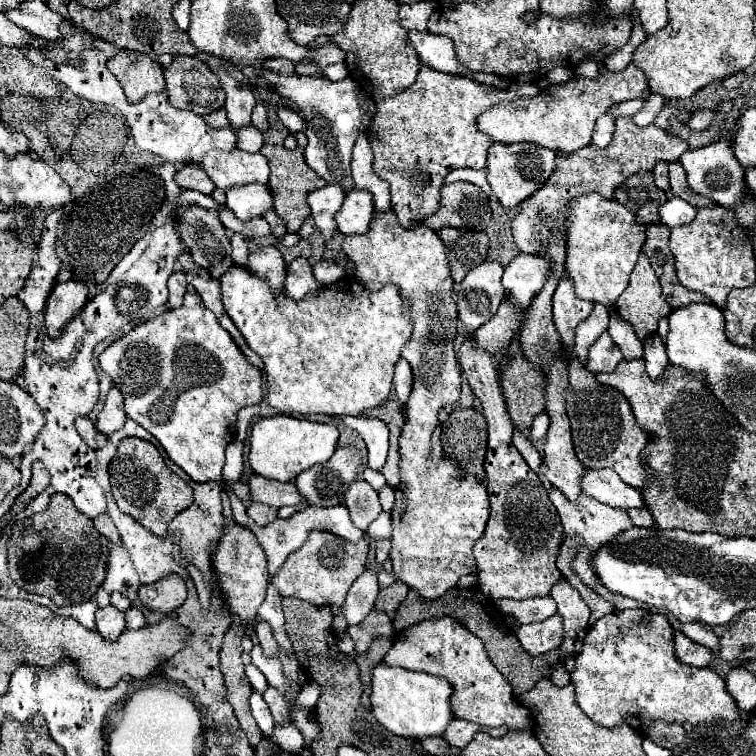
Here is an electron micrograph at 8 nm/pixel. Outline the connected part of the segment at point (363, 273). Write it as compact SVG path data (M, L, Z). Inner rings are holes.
M374 211L374 219L370 223L368 233L364 235L350 235L344 237L342 243L344 253L354 263L354 277L362 283L368 291L380 291L384 285L392 283L400 289L404 297L404 309L412 321L412 339L404 345L402 357L410 363L414 383L412 393L406 401L406 425L400 435L400 485L396 491L396 503L392 507L392 573L396 581L406 583L410 589L416 589L424 599L438 599L448 589L452 589L462 575L474 575L478 571L476 559L472 555L474 543L482 537L486 521L490 517L488 493L486 487L472 475L462 473L460 467L452 459L440 459L436 463L428 461L430 449L430 435L436 429L438 413L442 407L456 403L460 397L460 369L458 359L454 353L454 339L456 339L456 325L458 325L458 307L454 301L454 281L450 277L450 267L444 251L442 239L428 229L426 225L418 223L412 227L402 227L394 215L394 211Z

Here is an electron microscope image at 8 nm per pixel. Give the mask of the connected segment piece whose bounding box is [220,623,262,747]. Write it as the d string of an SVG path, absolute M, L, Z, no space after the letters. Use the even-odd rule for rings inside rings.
M232 623L232 627L226 631L222 639L222 649L220 649L220 671L224 675L224 685L226 685L226 699L234 707L234 715L246 733L248 741L252 747L256 747L262 739L262 731L258 729L254 717L250 715L250 705L248 697L252 693L252 687L248 683L248 677L244 673L242 665L242 637L244 637L244 627L240 623Z

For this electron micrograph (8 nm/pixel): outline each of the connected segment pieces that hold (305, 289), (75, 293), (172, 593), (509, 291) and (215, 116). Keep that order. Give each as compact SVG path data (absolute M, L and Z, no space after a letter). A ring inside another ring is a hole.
M298 257L286 267L286 281L284 281L284 293L290 299L302 299L308 293L316 293L322 285L312 275L312 267L306 259Z
M64 281L56 283L48 303L46 303L46 329L52 339L56 339L62 329L82 311L84 303L88 301L88 287L76 281Z
M168 575L156 583L142 585L138 589L136 607L148 609L152 613L172 613L186 601L186 583L178 575Z
M516 255L516 259L506 267L502 275L502 285L506 289L506 299L526 309L532 295L546 283L552 261L546 255Z
M218 109L218 111L212 111L212 113L208 113L208 117L206 117L206 121L208 121L208 125L212 125L212 127L230 127L230 123L228 123L228 117L226 117L226 111L224 109Z

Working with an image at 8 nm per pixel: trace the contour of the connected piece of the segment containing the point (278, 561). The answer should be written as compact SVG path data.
M230 493L228 497L230 497L230 503L232 503L234 521L236 521L238 525L250 529L250 531L256 535L260 547L264 549L266 559L268 559L268 575L270 575L270 577L274 577L274 575L280 571L280 565L284 565L284 561L286 561L286 557L288 557L290 553L298 551L298 549L304 545L304 541L306 541L306 537L308 537L308 533L310 533L312 529L330 531L330 533L334 533L334 535L338 535L338 537L342 537L342 539L346 539L346 541L360 541L360 539L364 537L364 533L354 527L352 519L350 519L350 511L348 511L348 507L344 507L344 505L326 507L326 509L322 509L322 507L306 507L304 511L298 511L296 515L292 515L292 517L288 517L288 519L276 519L276 521L272 521L272 523L266 525L266 527L258 527L258 525L252 523L252 519L246 515L246 507L242 505L242 501L240 501L234 493Z

